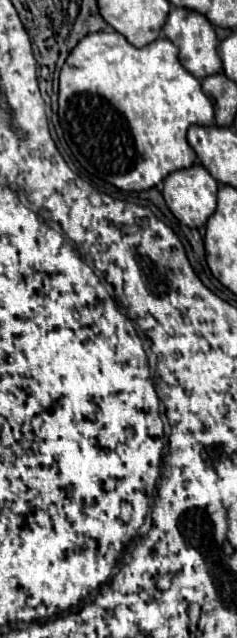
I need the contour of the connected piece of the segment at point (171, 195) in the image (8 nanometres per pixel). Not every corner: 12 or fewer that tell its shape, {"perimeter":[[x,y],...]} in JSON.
{"perimeter":[[201,164],[163,180],[169,210],[189,228],[205,226],[219,184]]}

